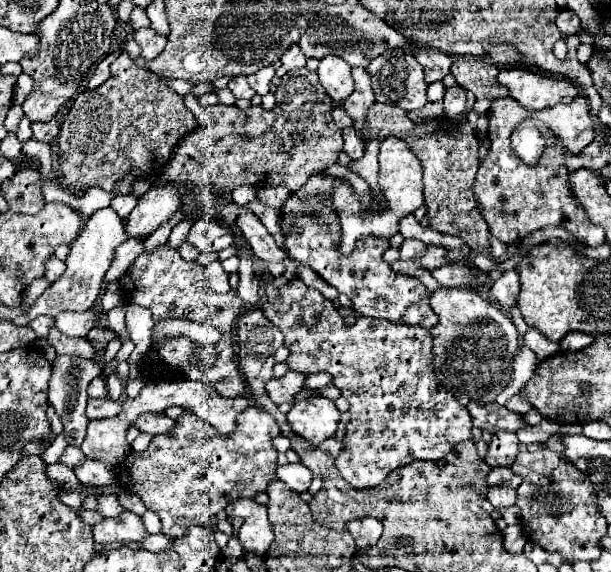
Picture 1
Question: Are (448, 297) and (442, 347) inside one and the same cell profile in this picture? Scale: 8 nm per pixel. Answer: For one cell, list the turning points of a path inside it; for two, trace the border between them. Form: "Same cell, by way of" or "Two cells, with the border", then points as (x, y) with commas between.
Same cell, by way of (443, 339)

